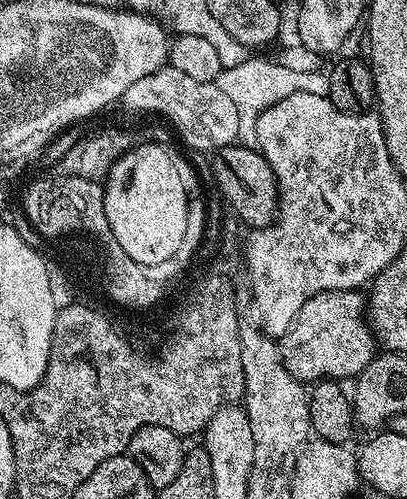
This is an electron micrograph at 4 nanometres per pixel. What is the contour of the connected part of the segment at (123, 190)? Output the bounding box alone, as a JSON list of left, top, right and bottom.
[102,142,184,269]

